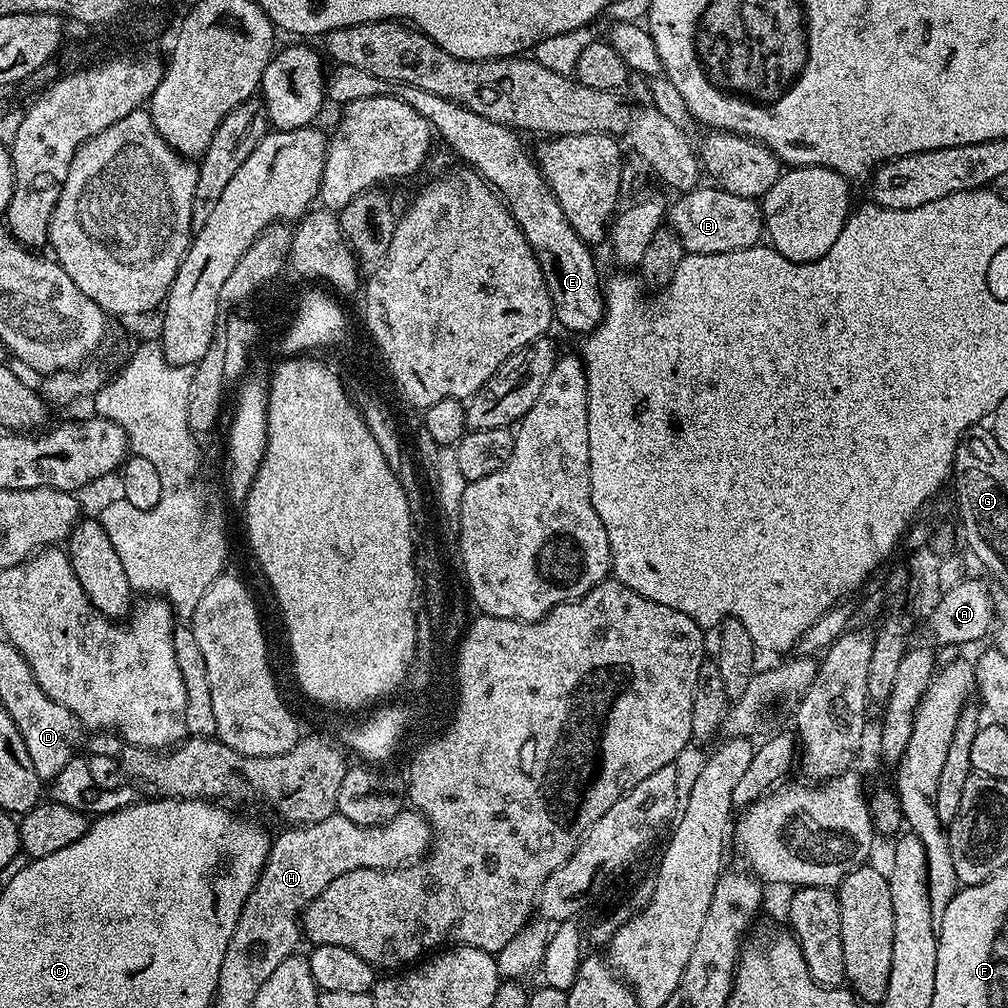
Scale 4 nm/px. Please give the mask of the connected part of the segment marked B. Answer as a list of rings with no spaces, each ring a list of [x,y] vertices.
[[[697,186],[689,192],[679,193],[667,209],[667,223],[678,234],[685,253],[722,254],[757,247],[765,235],[763,207],[757,201],[740,198],[738,194],[730,194],[721,188],[704,187]]]

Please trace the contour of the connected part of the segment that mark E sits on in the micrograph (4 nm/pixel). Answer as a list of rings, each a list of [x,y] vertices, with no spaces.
[[[336,64],[326,76],[326,96],[338,106],[349,101],[375,96],[393,96],[401,99],[408,106],[422,114],[432,128],[461,156],[465,165],[471,166],[500,193],[505,204],[518,222],[518,226],[528,239],[528,245],[536,252],[538,266],[542,270],[542,278],[550,290],[552,310],[557,325],[561,324],[568,332],[593,332],[600,325],[604,316],[604,289],[602,276],[596,269],[596,260],[592,257],[593,249],[585,244],[584,239],[570,226],[554,190],[541,172],[539,163],[531,151],[524,149],[517,133],[498,122],[490,122],[490,118],[482,118],[482,114],[474,114],[474,110],[463,108],[452,100],[442,98],[438,94],[430,94],[430,90],[418,90],[418,86],[410,86],[402,82],[394,82],[386,78],[374,78],[367,70],[358,70],[358,66]]]

